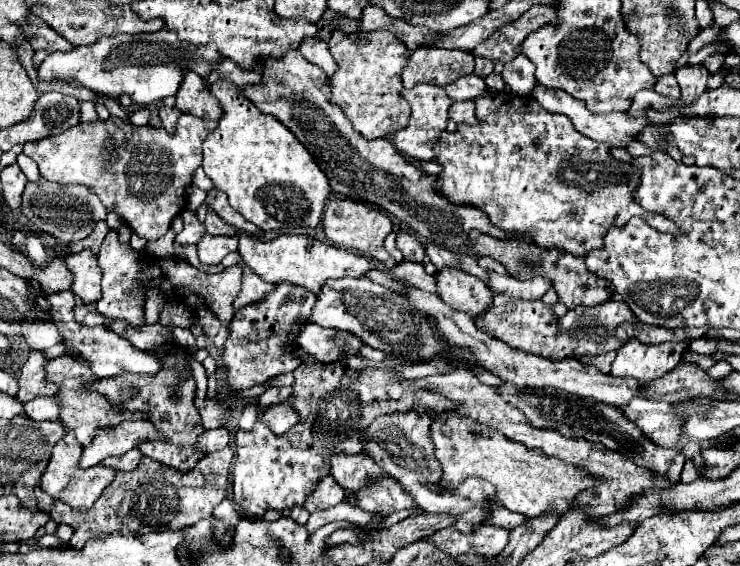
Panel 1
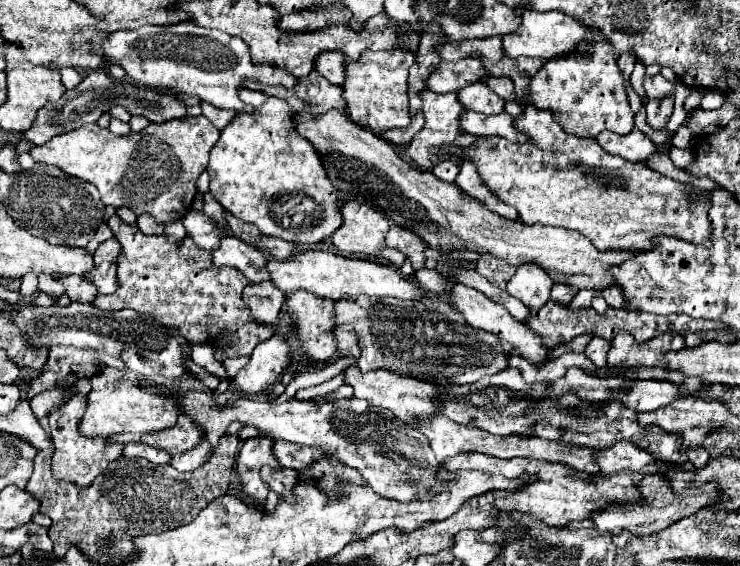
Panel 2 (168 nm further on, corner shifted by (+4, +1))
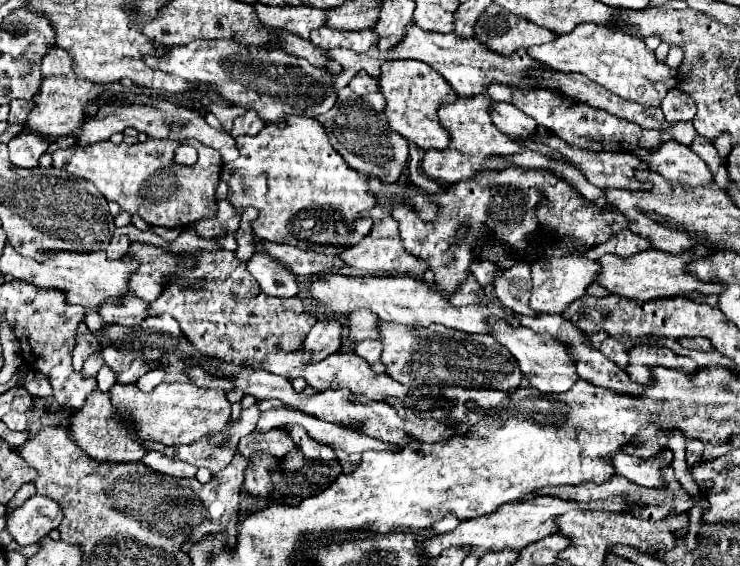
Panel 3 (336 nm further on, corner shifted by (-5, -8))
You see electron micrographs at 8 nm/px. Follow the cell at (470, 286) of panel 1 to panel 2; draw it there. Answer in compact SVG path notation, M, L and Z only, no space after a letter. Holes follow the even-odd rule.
M452 284L452 288L450 288L450 304L452 304L460 314L464 314L464 318L468 320L470 326L482 328L482 330L486 330L486 332L490 332L490 334L496 334L496 336L500 336L502 340L506 340L506 342L510 342L512 346L516 346L516 348L520 350L520 356L526 358L530 364L542 362L542 360L546 358L548 350L544 350L544 346L540 344L540 338L538 338L532 330L528 330L522 322L518 322L508 310L504 310L504 306L492 302L492 300L490 300L488 296L484 296L482 292L474 290L474 288L470 288L470 286L464 286L464 284Z

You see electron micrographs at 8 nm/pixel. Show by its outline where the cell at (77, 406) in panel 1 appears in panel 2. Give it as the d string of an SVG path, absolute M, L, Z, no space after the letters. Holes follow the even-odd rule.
M122 364L122 370L114 370L104 366L102 372L90 376L92 390L88 394L86 412L78 424L78 430L86 438L108 438L120 432L154 432L174 426L180 416L180 406L174 398L164 396L160 386L150 388L146 376L140 376L128 370Z

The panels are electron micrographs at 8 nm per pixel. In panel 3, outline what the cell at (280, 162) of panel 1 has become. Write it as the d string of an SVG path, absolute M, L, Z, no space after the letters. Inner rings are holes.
M289 115L289 125L285 129L279 129L275 123L267 123L255 137L243 135L235 141L241 155L229 165L223 165L221 179L229 185L227 199L239 213L243 213L249 205L259 211L259 217L253 223L253 233L257 239L281 245L285 243L323 255L339 255L341 251L357 245L371 231L373 221L359 219L363 219L361 213L373 209L379 199L369 189L365 177L351 169L347 161L331 147L327 133L317 119Z

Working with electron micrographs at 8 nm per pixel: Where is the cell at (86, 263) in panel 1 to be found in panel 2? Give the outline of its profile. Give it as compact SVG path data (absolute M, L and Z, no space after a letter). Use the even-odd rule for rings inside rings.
M110 238L98 246L92 254L94 268L84 274L88 282L96 286L100 294L114 294L116 292L116 254L120 252L120 244Z

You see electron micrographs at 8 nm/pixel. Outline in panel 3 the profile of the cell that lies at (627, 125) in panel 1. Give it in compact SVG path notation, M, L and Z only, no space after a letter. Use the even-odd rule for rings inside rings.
M675 139L659 145L657 151L635 149L635 153L653 163L653 171L661 173L667 181L679 181L693 187L703 187L713 183L713 175L707 163L693 153L689 147L677 143Z

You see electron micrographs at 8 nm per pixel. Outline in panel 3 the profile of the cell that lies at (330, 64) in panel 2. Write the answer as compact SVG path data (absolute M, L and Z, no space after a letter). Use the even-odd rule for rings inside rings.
M359 71L359 73L351 79L349 87L351 87L351 91L357 93L357 95L369 95L369 93L375 93L375 91L379 89L379 81L377 81L375 77L367 75L365 71Z

